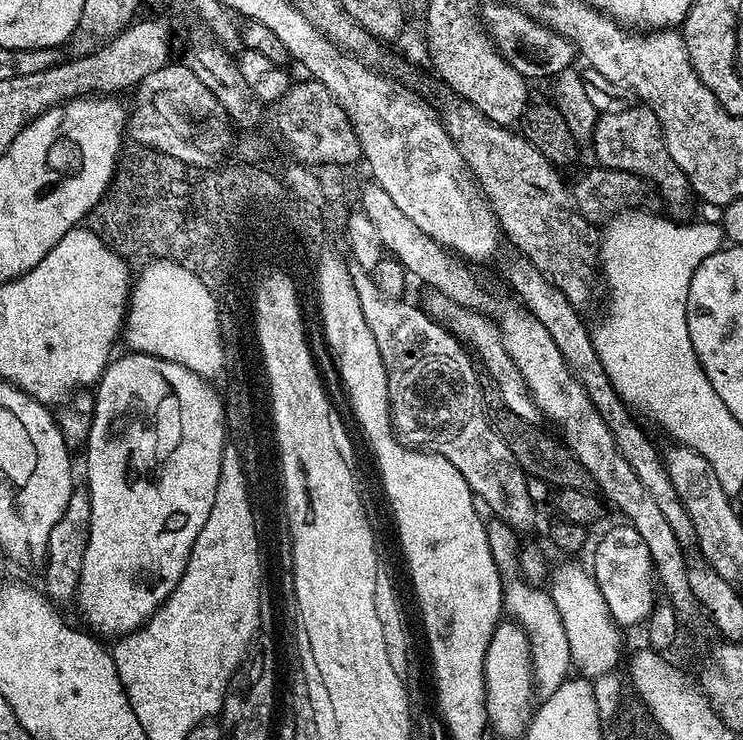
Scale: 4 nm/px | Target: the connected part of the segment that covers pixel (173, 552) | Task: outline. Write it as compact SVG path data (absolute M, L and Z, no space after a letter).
M138 352L135 356L123 358L109 363L100 376L96 392L96 404L92 408L92 422L88 426L88 496L92 499L92 521L86 546L86 558L82 562L82 574L76 587L75 603L80 603L80 612L97 637L112 636L119 638L144 627L149 618L164 604L164 599L178 586L182 574L186 570L186 562L190 558L190 550L194 550L194 542L198 534L202 534L202 526L206 526L206 518L210 518L210 506L214 506L214 494L218 490L218 478L222 458L226 451L225 403L219 391L211 388L209 381L191 372L186 366L163 360L147 352Z

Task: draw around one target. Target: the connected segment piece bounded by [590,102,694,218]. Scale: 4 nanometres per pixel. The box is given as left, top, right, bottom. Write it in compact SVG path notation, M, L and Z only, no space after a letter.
M638 102L630 110L601 115L592 131L590 147L596 151L596 156L600 159L597 161L603 167L629 172L639 176L644 182L653 180L665 206L669 208L667 211L676 218L687 217L684 215L687 214L692 200L694 201L694 193L688 185L686 174L682 174L678 162L670 158L670 150L666 150L662 126L652 108Z

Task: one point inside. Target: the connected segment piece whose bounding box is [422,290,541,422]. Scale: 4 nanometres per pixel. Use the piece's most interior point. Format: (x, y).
(479, 333)

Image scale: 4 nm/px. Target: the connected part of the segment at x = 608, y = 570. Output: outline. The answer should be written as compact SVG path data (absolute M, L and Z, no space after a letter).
M620 522L617 528L610 529L597 542L590 573L596 580L606 605L609 606L609 612L618 625L643 625L648 620L658 600L657 589L654 587L654 569L650 550L646 550L642 534L638 534L638 530L634 530L631 524Z

